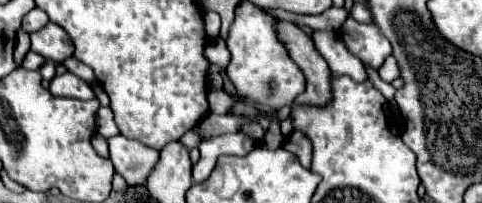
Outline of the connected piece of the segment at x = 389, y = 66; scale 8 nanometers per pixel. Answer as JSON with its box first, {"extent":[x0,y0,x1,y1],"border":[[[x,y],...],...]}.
{"extent":[379,55,399,83],"border":[[[393,55],[385,57],[383,65],[379,67],[379,75],[381,75],[381,79],[383,79],[383,81],[387,81],[387,83],[391,83],[391,81],[399,79],[399,65],[397,65],[397,59],[395,59]]]}

